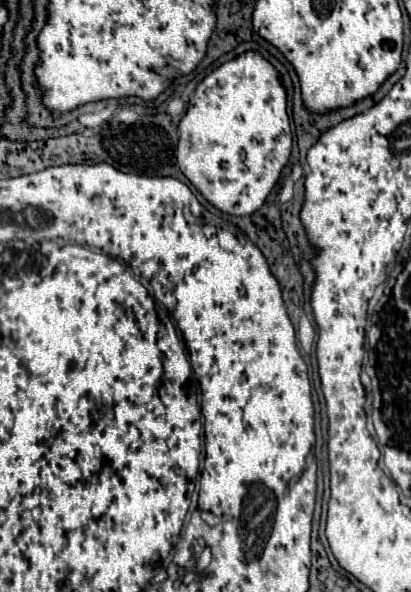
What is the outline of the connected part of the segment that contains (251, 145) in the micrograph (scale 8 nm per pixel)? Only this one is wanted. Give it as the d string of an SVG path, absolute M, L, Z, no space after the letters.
M245 53L207 75L178 130L175 154L183 175L213 207L229 215L251 215L263 205L293 145L285 89L273 65L259 53Z

